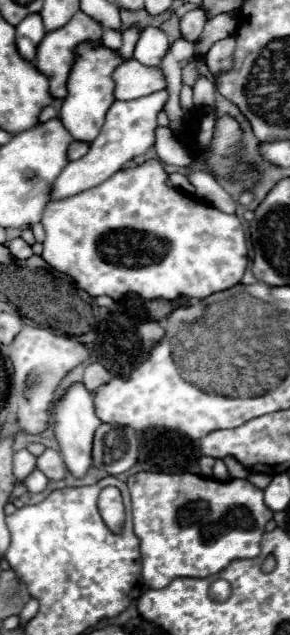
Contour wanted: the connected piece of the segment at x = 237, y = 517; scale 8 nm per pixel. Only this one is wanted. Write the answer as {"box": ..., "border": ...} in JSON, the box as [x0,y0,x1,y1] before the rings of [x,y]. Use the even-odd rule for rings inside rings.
{"box":[127,472,273,588],"border":[[[137,472],[127,480],[133,500],[133,526],[141,538],[143,580],[147,588],[167,586],[175,578],[207,578],[223,570],[235,558],[255,558],[265,524],[273,518],[273,510],[263,502],[263,490],[249,480],[219,482],[197,474],[163,474],[163,472]]]}

